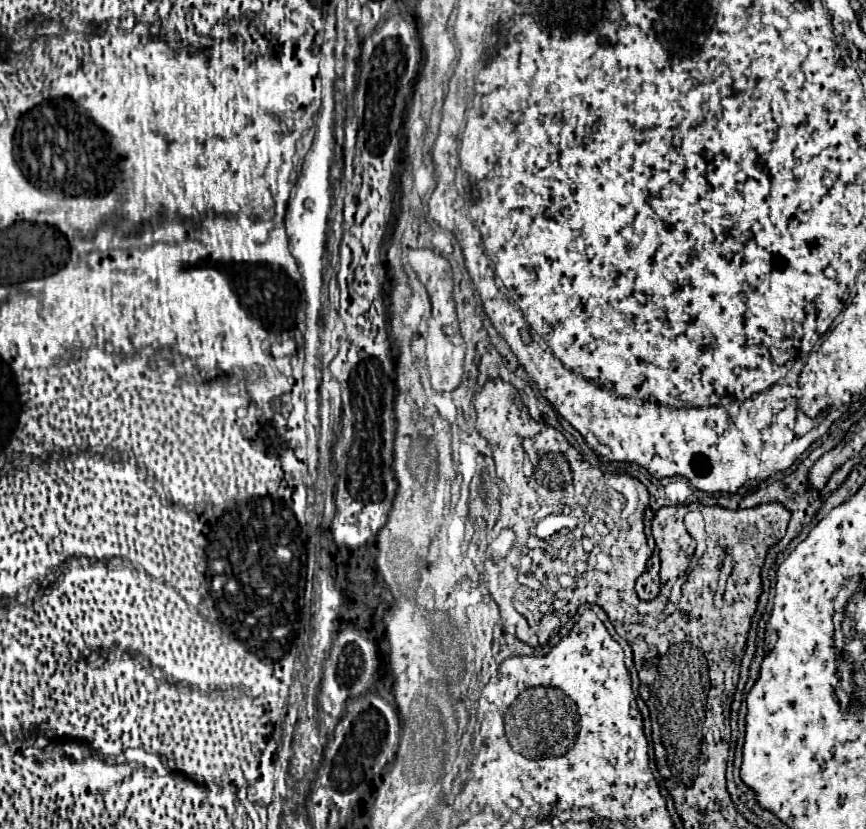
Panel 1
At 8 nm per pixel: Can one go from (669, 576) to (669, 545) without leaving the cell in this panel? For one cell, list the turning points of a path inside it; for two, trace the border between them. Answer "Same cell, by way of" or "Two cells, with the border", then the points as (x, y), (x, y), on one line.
Same cell, by way of (671, 560)

